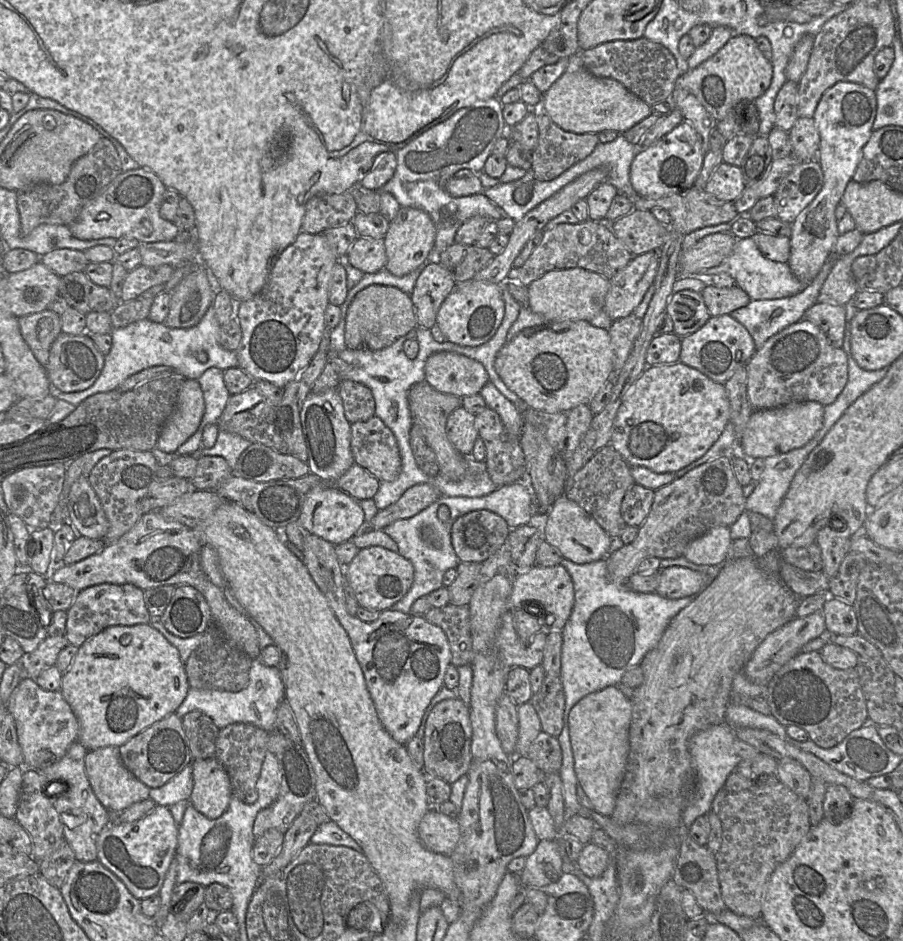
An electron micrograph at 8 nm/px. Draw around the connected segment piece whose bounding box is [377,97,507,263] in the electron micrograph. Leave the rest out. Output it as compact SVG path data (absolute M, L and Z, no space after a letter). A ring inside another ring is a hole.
M493 97L460 109L396 152L395 173L390 181L377 191L391 193L402 207L421 209L429 214L436 227L435 243L429 254L429 262L439 263L439 256L455 243L458 229L469 218L479 215L488 220L499 220L506 216L503 209L487 198L483 192L453 197L445 188L450 177L459 170L483 171L497 140L505 136L506 131L503 105L498 98Z

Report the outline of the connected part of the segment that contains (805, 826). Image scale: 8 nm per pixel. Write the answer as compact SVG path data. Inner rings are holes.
M780 781L737 793L723 787L716 794L711 811L722 823L722 844L716 860L723 901L735 914L761 921L764 894L772 873L811 829L807 800Z

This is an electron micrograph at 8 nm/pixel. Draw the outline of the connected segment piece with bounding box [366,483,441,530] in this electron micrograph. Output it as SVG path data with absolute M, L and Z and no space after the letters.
M430 484L414 485L407 489L397 502L378 511L370 523L366 523L366 528L383 530L397 520L411 518L430 506L440 496L439 491Z

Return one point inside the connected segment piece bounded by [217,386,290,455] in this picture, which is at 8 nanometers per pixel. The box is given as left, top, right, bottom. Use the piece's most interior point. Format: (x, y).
(247, 414)

